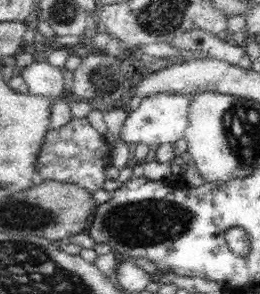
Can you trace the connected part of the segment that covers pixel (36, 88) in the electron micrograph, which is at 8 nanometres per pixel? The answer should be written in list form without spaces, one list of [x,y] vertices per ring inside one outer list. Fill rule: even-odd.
[[[35,60],[21,70],[21,76],[30,93],[54,98],[64,95],[64,72],[61,68],[48,64],[48,61]]]

